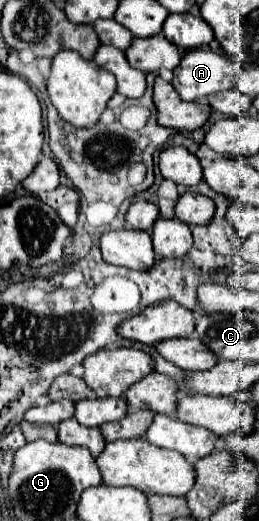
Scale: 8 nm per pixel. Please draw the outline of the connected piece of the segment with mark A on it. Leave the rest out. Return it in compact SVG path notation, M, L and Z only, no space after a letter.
M191 50L175 70L173 86L181 100L193 102L233 86L235 68L229 58L211 50Z

